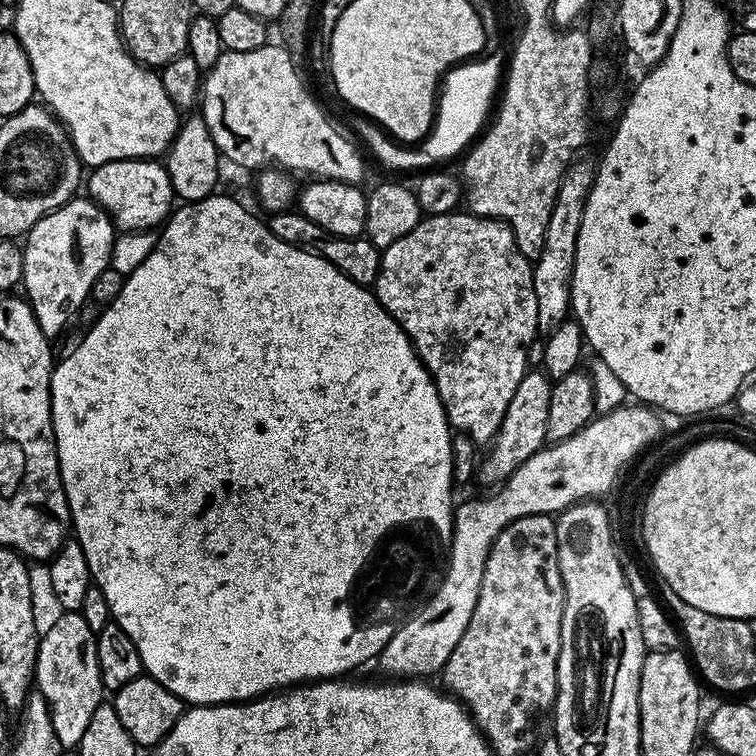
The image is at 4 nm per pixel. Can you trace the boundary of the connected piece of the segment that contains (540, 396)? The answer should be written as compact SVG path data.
M543 370L525 372L522 382L518 382L518 390L514 390L514 398L510 398L510 406L506 406L506 418L502 418L502 426L498 426L496 437L487 445L488 452L478 464L478 480L488 486L499 486L546 444L546 421L550 411L550 394L554 381Z

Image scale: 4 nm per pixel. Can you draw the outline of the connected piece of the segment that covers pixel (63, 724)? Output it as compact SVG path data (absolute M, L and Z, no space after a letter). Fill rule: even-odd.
M64 611L58 622L44 636L39 637L34 684L46 698L50 709L50 718L54 722L54 734L58 734L61 749L75 749L79 745L87 724L90 723L90 717L94 715L94 710L98 710L98 706L106 696L106 689L98 670L96 633L92 632L90 626L87 625L86 618L83 617L81 611Z

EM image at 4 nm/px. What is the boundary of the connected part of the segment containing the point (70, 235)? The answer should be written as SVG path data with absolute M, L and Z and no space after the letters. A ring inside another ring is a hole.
M73 198L43 216L26 233L22 244L22 292L32 306L42 334L49 338L55 338L71 322L72 315L87 302L96 279L103 274L104 268L106 272L112 258L112 219L90 198L80 199Z

